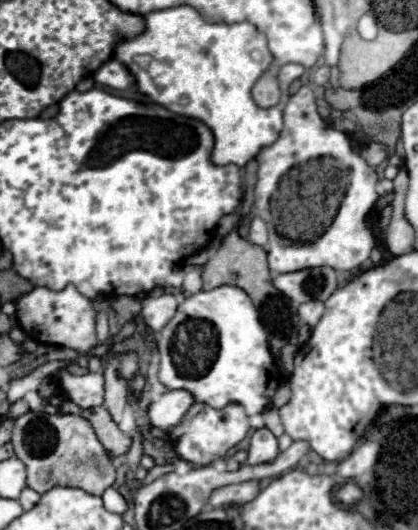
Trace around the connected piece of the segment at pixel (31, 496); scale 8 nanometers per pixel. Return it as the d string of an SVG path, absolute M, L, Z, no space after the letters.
M25 488L25 490L21 492L21 496L19 496L19 502L21 502L23 510L31 510L31 508L39 502L39 498L41 498L41 494L37 494L37 492L31 490L31 488Z

